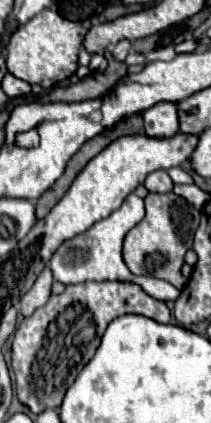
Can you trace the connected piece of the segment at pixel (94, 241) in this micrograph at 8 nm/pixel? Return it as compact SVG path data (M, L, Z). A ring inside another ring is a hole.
M128 194L128 198L124 200L124 204L114 210L108 218L98 220L94 226L90 226L86 232L78 234L76 238L64 240L62 246L54 252L54 256L50 258L50 268L54 272L54 280L62 282L62 284L80 284L86 280L132 280L136 284L140 284L150 296L158 298L158 300L176 300L180 296L180 290L176 286L172 286L170 282L162 280L162 282L148 282L150 278L142 278L142 276L134 276L128 266L122 260L122 240L128 234L128 230L132 230L144 214L144 204L142 198L138 198L136 194Z

